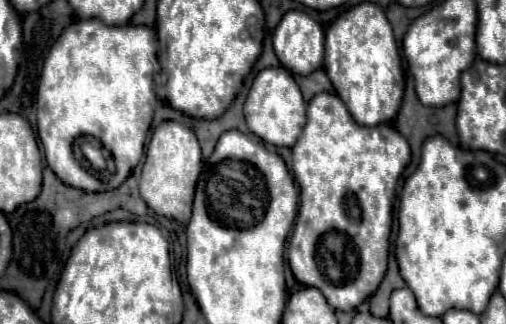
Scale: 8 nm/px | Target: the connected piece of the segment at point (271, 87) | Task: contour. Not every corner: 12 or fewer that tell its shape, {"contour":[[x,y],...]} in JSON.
{"contour":[[286,68],[256,74],[244,104],[248,128],[294,146],[306,104]]}

